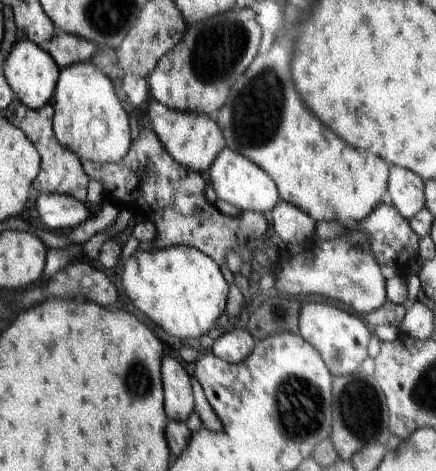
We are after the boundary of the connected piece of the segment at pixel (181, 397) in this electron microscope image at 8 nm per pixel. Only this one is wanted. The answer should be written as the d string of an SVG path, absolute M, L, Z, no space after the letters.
M165 355L161 363L161 377L165 391L165 413L168 419L186 423L194 410L189 374L179 361Z

